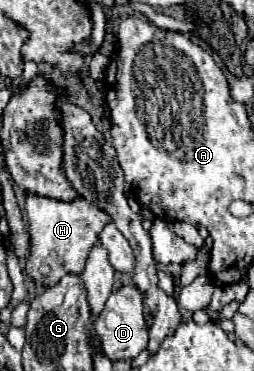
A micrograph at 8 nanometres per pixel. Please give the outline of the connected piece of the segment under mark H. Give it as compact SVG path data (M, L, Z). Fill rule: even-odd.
M28 194L26 196L26 216L28 216L28 234L30 234L30 254L26 260L26 274L40 288L50 288L60 282L66 274L80 276L88 252L98 244L98 234L104 224L110 222L110 216L98 210L84 198L72 202L60 202L52 198L42 198Z

